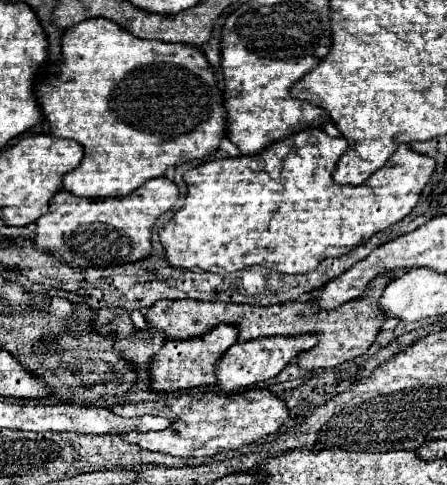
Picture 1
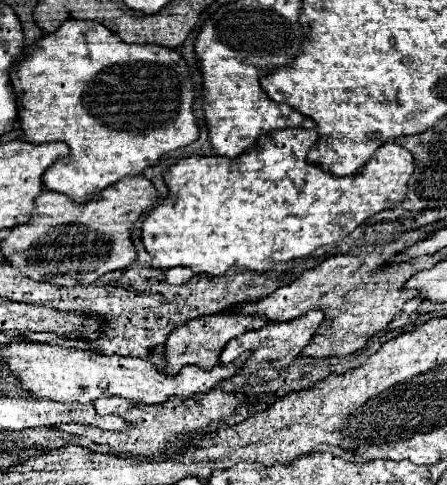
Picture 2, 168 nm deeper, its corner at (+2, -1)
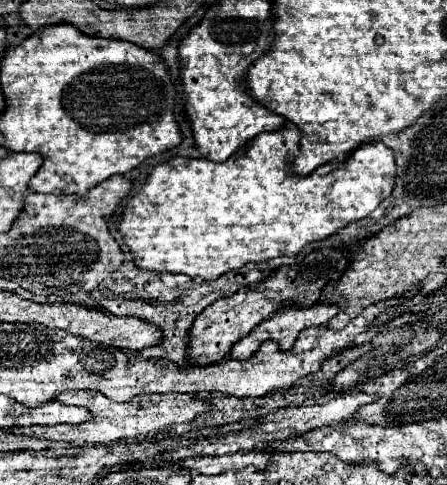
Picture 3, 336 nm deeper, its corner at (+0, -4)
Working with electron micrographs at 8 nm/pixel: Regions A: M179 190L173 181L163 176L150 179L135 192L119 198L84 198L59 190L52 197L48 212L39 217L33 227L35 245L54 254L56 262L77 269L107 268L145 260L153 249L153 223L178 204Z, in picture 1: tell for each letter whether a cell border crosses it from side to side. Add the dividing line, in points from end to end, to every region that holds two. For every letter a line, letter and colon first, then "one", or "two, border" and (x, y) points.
A: one

